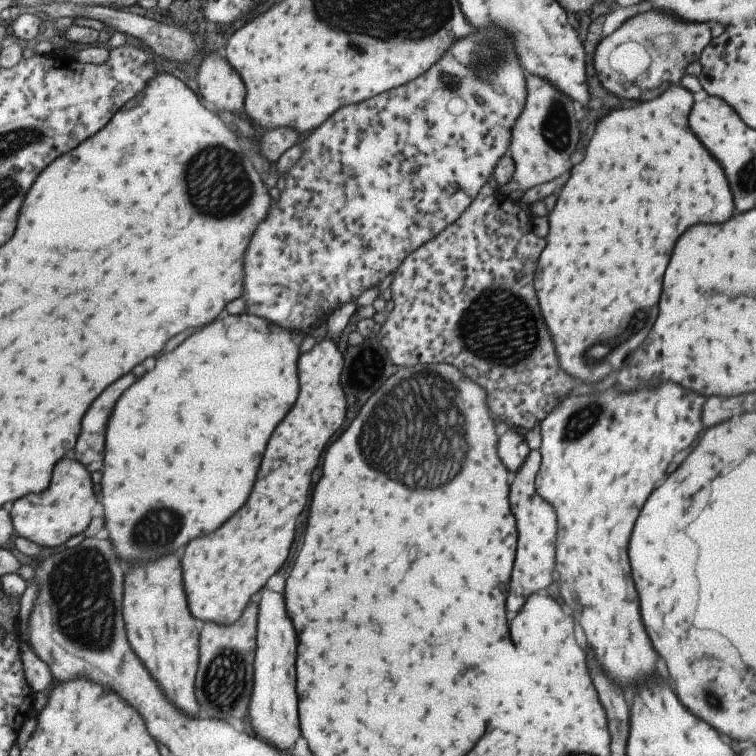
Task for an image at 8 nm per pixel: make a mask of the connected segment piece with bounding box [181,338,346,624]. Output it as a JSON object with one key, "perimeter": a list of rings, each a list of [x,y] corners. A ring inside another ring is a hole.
{"perimeter":[[[331,339],[317,340],[313,348],[300,353],[297,361],[297,398],[267,442],[261,460],[263,466],[259,466],[257,470],[257,480],[253,484],[247,502],[213,534],[191,540],[191,544],[183,548],[181,578],[183,578],[187,608],[193,618],[199,618],[201,622],[233,624],[249,602],[249,596],[255,594],[265,584],[265,580],[285,562],[289,554],[289,546],[295,536],[295,520],[299,512],[305,508],[309,498],[309,488],[311,488],[309,472],[315,468],[315,462],[318,463],[323,446],[328,440],[331,442],[332,435],[341,428],[345,418],[346,398],[341,390],[343,368],[343,356],[337,350],[336,342]]]}

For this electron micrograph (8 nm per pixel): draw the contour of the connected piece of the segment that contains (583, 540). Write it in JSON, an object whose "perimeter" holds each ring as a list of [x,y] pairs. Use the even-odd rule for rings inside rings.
{"perimeter":[[[663,384],[657,388],[639,388],[637,392],[619,394],[605,390],[595,396],[565,397],[540,422],[540,465],[534,486],[543,500],[551,504],[557,514],[557,544],[555,544],[555,572],[563,604],[571,606],[573,620],[581,626],[587,646],[601,672],[619,688],[635,688],[637,684],[655,678],[655,660],[645,628],[641,626],[637,592],[633,588],[627,540],[639,508],[647,500],[657,482],[665,478],[667,466],[679,450],[685,450],[701,434],[699,412],[703,396],[685,392],[677,384]]]}

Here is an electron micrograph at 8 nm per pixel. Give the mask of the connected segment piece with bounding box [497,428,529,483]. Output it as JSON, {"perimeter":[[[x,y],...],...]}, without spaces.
{"perimeter":[[[512,428],[507,429],[498,437],[497,456],[501,460],[501,464],[504,464],[509,472],[509,483],[513,479],[513,474],[521,468],[521,464],[527,458],[528,452],[529,447],[527,442],[523,440],[523,436]]]}

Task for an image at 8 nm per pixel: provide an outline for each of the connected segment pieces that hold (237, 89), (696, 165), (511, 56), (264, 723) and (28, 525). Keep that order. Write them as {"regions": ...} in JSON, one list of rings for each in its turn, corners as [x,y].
{"regions":[[[[216,52],[201,58],[197,78],[198,94],[219,112],[242,114],[245,88],[234,68]]],[[[671,84],[657,98],[647,100],[639,106],[631,106],[631,108],[617,108],[607,112],[597,124],[595,124],[595,132],[585,148],[585,156],[583,160],[571,168],[569,180],[567,184],[561,188],[561,194],[555,202],[549,216],[546,215],[549,222],[549,232],[545,236],[545,248],[539,256],[539,264],[535,268],[533,275],[533,288],[537,292],[537,300],[539,300],[539,310],[541,316],[545,320],[547,332],[551,336],[553,348],[557,352],[557,360],[563,372],[567,372],[569,376],[573,376],[577,383],[585,382],[585,384],[595,384],[599,380],[603,380],[609,372],[619,370],[623,360],[627,358],[627,354],[631,354],[649,334],[653,320],[657,316],[657,312],[651,312],[651,306],[657,306],[659,300],[659,292],[661,292],[661,278],[665,272],[665,266],[669,262],[669,254],[673,250],[675,240],[681,236],[681,232],[685,232],[689,226],[695,224],[721,224],[725,220],[729,220],[729,216],[733,214],[733,200],[727,188],[727,180],[721,172],[721,168],[717,166],[717,162],[705,152],[705,148],[697,142],[697,138],[693,136],[691,128],[687,126],[687,114],[693,104],[691,93],[684,89],[680,84]]],[[[487,26],[479,28],[473,34],[455,40],[449,46],[449,52],[445,52],[437,64],[433,64],[427,72],[402,84],[400,87],[393,88],[380,95],[372,96],[367,100],[361,101],[351,106],[343,106],[333,116],[329,116],[317,128],[311,131],[311,134],[304,140],[301,140],[301,158],[284,176],[285,188],[277,202],[271,204],[269,212],[265,214],[265,220],[257,224],[245,252],[241,258],[241,268],[243,268],[243,300],[245,300],[245,310],[247,314],[259,316],[279,328],[289,328],[291,332],[301,332],[306,334],[314,326],[317,326],[321,319],[327,319],[327,316],[337,310],[339,306],[353,302],[363,290],[373,288],[377,282],[380,282],[387,274],[391,274],[401,260],[431,240],[447,228],[453,220],[457,220],[461,212],[471,204],[473,198],[477,196],[479,188],[485,184],[487,178],[491,176],[493,167],[505,154],[511,138],[511,126],[525,104],[525,76],[521,70],[521,64],[517,68],[517,56],[513,52],[513,38],[497,28],[497,26]]],[[[261,590],[257,602],[257,652],[253,662],[253,690],[249,702],[249,726],[258,739],[265,736],[275,748],[287,750],[299,736],[295,710],[295,648],[297,636],[285,612],[283,596],[271,590]]],[[[63,458],[55,464],[49,488],[41,494],[27,494],[11,504],[11,524],[14,536],[31,540],[36,545],[54,550],[63,546],[68,539],[83,532],[91,520],[91,508],[95,496],[91,490],[91,480],[79,462]]]]}

